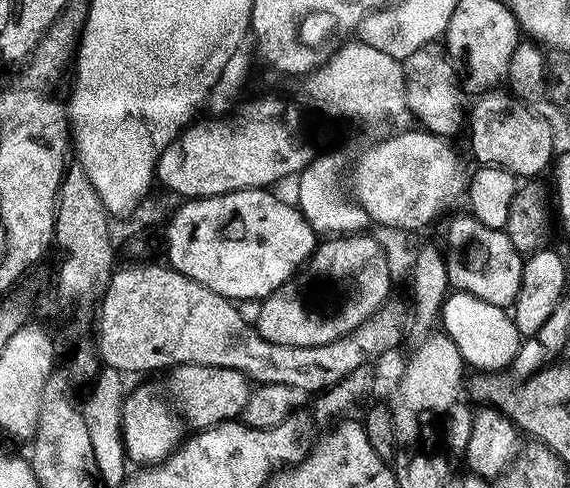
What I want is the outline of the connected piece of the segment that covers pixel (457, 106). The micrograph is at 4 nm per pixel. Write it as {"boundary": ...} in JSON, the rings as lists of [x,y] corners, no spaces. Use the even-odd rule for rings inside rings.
{"boundary":[[[441,44],[420,47],[404,61],[406,70],[406,108],[419,121],[421,128],[437,137],[453,138],[453,133],[463,132],[468,121],[468,101],[458,82],[459,70]]]}

